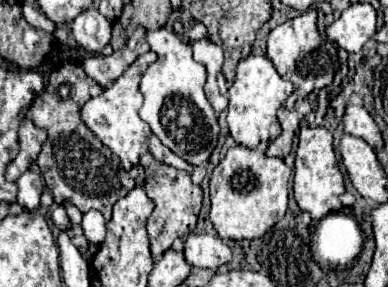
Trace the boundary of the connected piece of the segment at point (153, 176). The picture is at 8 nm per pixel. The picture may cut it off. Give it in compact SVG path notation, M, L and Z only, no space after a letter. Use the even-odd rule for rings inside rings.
M150 152L140 156L140 164L146 172L144 190L156 204L154 212L148 218L148 236L150 236L152 254L154 258L158 258L172 246L176 238L182 238L196 228L196 220L202 208L202 188L190 182L190 174L186 170L176 170L168 164L160 164L158 160L154 160Z

